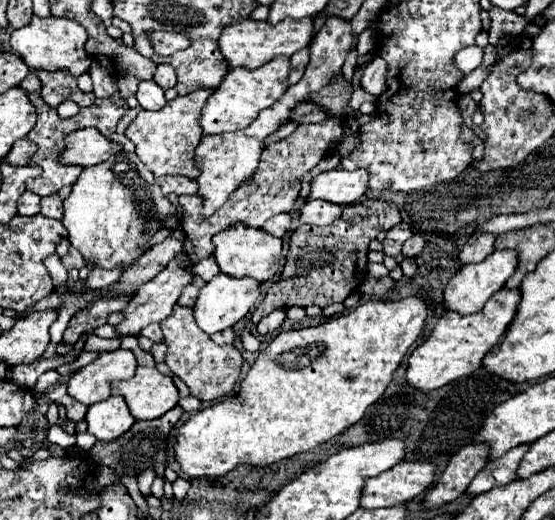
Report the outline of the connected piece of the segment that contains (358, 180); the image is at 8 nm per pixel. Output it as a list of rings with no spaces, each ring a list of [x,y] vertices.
[[[363,169],[323,171],[313,177],[307,201],[323,199],[335,205],[351,205],[363,197],[365,189],[367,173],[363,173]]]

